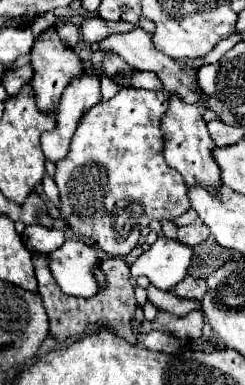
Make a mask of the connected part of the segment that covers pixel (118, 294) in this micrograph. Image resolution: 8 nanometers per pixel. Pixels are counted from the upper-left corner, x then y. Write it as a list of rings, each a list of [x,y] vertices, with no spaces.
[[[32,254],[32,264],[38,280],[38,292],[42,296],[48,320],[50,320],[50,336],[54,336],[58,342],[64,342],[68,338],[74,338],[76,334],[84,334],[86,324],[102,324],[106,330],[112,334],[124,338],[130,344],[136,344],[136,334],[130,326],[134,312],[136,312],[136,298],[134,298],[134,288],[130,284],[130,268],[124,260],[120,258],[108,258],[102,262],[104,274],[106,274],[106,290],[98,292],[92,298],[76,298],[68,296],[56,286],[56,280],[52,278],[48,270],[48,256],[46,254]]]

